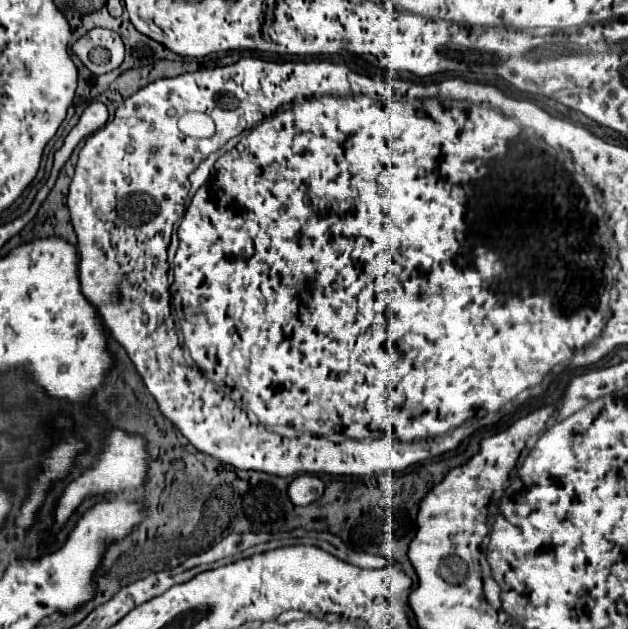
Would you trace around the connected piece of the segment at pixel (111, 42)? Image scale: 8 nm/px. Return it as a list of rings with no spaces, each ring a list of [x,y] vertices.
[[[93,28],[73,44],[73,52],[93,74],[105,74],[123,64],[125,44],[109,28]]]

